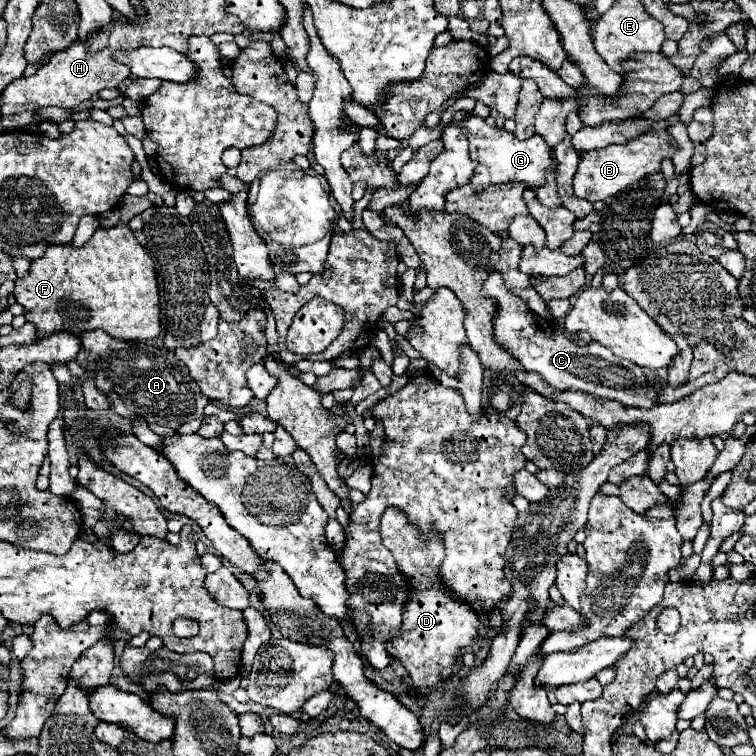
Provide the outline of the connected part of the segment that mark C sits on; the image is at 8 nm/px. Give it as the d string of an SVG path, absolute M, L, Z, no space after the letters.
M492 272L482 286L482 296L492 298L496 304L494 314L494 342L504 348L510 356L514 356L524 370L538 372L548 384L556 390L580 390L584 394L592 394L596 398L618 400L626 406L634 408L652 408L656 406L656 388L648 384L646 374L640 366L620 360L612 354L610 348L600 342L590 342L586 346L578 346L572 338L564 336L556 326L534 314L522 298L508 292L500 272Z

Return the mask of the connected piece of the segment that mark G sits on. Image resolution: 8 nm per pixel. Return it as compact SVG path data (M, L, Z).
M470 114L462 128L468 132L470 142L470 158L478 162L474 174L472 174L472 188L490 186L490 184L504 184L504 182L526 182L528 188L536 190L546 182L546 170L548 166L556 166L556 160L548 156L548 144L542 136L534 134L528 140L518 140L512 132L498 128L496 124L486 124L484 118L478 118Z

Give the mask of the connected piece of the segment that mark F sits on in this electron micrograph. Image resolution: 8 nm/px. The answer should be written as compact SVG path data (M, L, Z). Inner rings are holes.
M124 196L122 200L122 216L114 228L96 228L94 236L80 248L72 244L54 244L48 246L44 256L32 260L30 272L26 278L16 280L14 296L20 306L24 306L24 316L28 322L34 322L38 328L38 338L44 338L58 330L68 332L90 332L104 330L112 338L118 340L146 340L156 338L160 334L160 296L158 282L154 272L154 262L146 254L146 250L138 244L134 236L130 236L128 222L152 208L154 204L146 196Z

